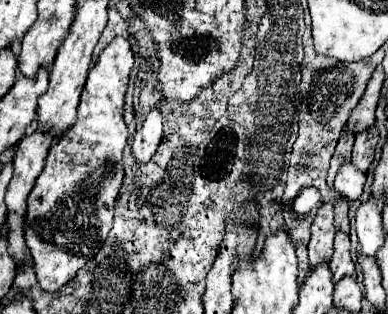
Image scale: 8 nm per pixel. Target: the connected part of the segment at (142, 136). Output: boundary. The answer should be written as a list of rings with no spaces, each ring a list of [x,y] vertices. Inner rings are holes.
[[[153,108],[133,138],[131,150],[137,162],[147,162],[157,152],[161,140],[163,140],[163,114],[159,108]]]

